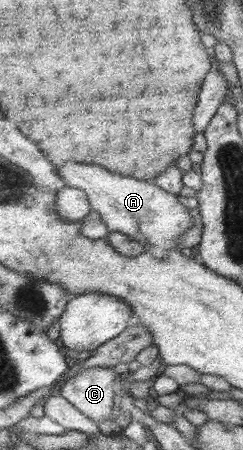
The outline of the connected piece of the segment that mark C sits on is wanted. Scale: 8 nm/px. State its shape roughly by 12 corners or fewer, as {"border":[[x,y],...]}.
{"border":[[88,368],[59,394],[93,422],[118,404],[114,368]]}

